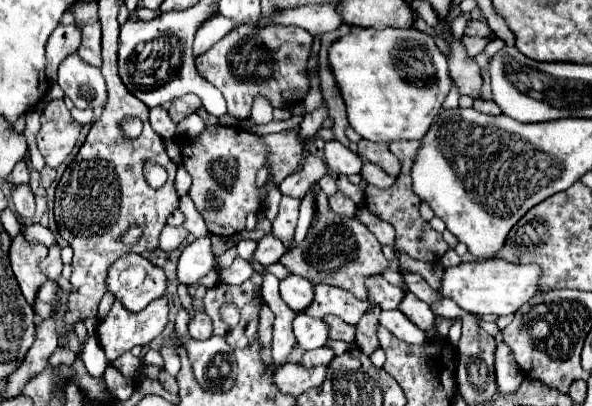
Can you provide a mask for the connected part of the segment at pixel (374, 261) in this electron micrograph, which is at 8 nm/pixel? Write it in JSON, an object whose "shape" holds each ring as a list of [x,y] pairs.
{"shape":[[[324,192],[318,194],[316,208],[318,208],[318,216],[312,222],[306,240],[300,246],[286,252],[280,262],[292,274],[310,280],[312,284],[338,286],[352,292],[356,298],[366,300],[366,286],[364,286],[366,276],[382,274],[390,266],[390,262],[382,254],[380,242],[358,218],[346,218],[332,212]]]}

